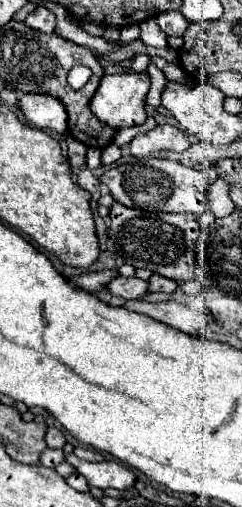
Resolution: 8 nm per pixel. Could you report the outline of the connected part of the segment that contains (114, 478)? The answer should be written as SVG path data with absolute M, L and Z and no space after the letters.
M65 454L65 462L69 462L79 474L83 474L91 486L97 486L101 490L107 490L107 488L127 490L135 482L135 474L127 466L113 460L91 464L75 458L73 454Z

